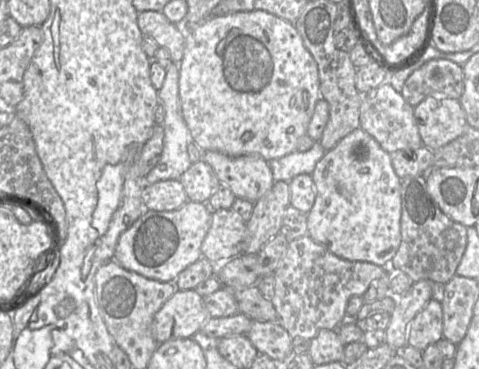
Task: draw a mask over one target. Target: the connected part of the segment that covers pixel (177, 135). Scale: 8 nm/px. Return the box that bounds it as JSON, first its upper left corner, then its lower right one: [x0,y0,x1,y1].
[144,62,192,185]

